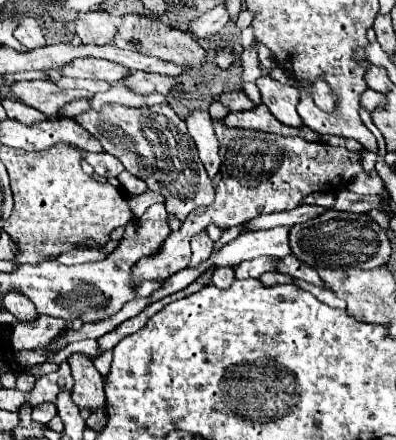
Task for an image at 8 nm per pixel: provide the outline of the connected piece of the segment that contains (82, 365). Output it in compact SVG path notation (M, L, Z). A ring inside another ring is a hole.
M75 353L69 359L71 373L75 379L71 399L79 409L101 409L105 405L105 393L103 393L103 377L101 373L93 367L91 359L87 355Z

